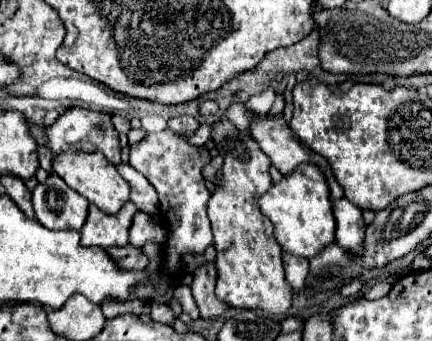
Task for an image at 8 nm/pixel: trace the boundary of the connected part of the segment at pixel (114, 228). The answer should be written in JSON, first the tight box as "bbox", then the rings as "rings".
{"bbox":[81,201,137,247],"rings":[[[127,201],[115,215],[103,213],[97,205],[89,205],[87,221],[81,229],[81,245],[85,247],[121,247],[129,243],[129,227],[137,207]]]}

